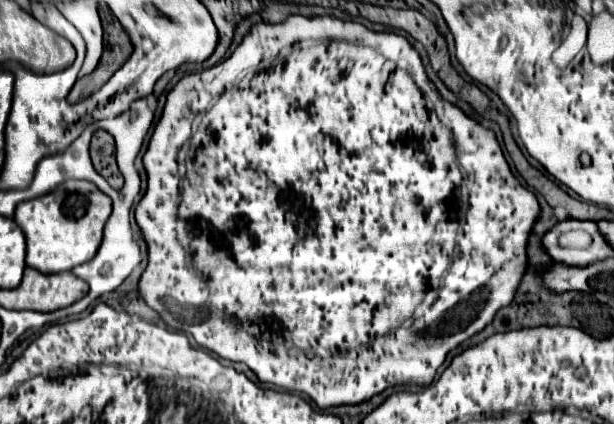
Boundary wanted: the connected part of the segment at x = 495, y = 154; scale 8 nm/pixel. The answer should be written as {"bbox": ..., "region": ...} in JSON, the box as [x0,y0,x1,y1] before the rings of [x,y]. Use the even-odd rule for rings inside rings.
{"bbox":[135,16,541,408],"region":[[[293,16],[293,20],[285,20],[281,24],[269,24],[269,22],[259,22],[255,24],[249,34],[241,40],[241,44],[235,48],[235,52],[223,60],[220,64],[204,70],[202,72],[192,73],[183,77],[174,88],[169,91],[167,94],[166,103],[163,109],[163,113],[159,121],[157,122],[153,135],[151,136],[151,142],[149,142],[149,148],[143,156],[143,166],[147,170],[147,192],[145,196],[141,198],[141,202],[137,204],[135,208],[135,220],[137,220],[137,226],[141,230],[141,236],[147,244],[147,258],[149,258],[149,264],[145,268],[145,272],[141,274],[141,280],[139,280],[139,294],[141,298],[145,300],[145,304],[149,308],[153,308],[161,318],[163,322],[169,326],[169,328],[175,328],[175,330],[183,330],[187,334],[191,334],[195,338],[195,342],[201,346],[201,348],[207,348],[211,352],[215,352],[217,356],[221,358],[227,358],[227,360],[233,360],[233,362],[245,362],[261,382],[265,384],[271,384],[271,386],[277,386],[285,391],[301,394],[303,396],[309,396],[309,398],[319,406],[319,408],[329,408],[329,406],[341,406],[341,404],[359,404],[359,402],[365,402],[369,398],[373,398],[375,394],[381,394],[385,388],[393,388],[397,384],[419,384],[419,386],[429,386],[437,368],[445,362],[445,356],[457,348],[461,342],[465,342],[467,338],[471,338],[473,334],[481,332],[491,320],[493,316],[497,314],[497,310],[505,308],[507,304],[511,304],[525,272],[527,272],[527,240],[529,240],[529,234],[533,230],[533,224],[541,212],[541,206],[539,206],[539,200],[537,196],[527,190],[519,178],[511,172],[503,152],[501,152],[501,146],[497,142],[497,136],[491,128],[485,128],[483,124],[479,124],[477,120],[469,118],[460,108],[452,105],[451,103],[443,100],[439,93],[437,92],[434,84],[428,79],[424,65],[419,54],[415,49],[407,42],[407,39],[399,34],[387,33],[387,32],[376,32],[371,31],[357,22],[343,22],[335,16],[315,16],[315,18],[305,18],[305,16]],[[398,60],[408,60],[408,69],[405,70],[405,66],[397,64]],[[417,86],[424,92],[428,93],[428,97],[432,95],[432,102],[434,104],[431,106],[431,102],[423,96],[423,92],[417,88]],[[197,113],[202,113],[203,120],[197,121],[195,115]],[[182,154],[187,154],[185,158],[185,166],[187,166],[187,172],[182,173],[179,170],[179,160]],[[199,176],[223,176],[223,180],[213,180],[213,198],[211,198],[211,180],[203,180],[203,208],[205,208],[205,214],[209,220],[209,226],[211,226],[211,234],[201,234],[201,232],[195,232],[191,234],[191,242],[189,238],[189,232],[177,232],[177,208],[179,208],[179,202],[181,202],[181,188],[179,188],[179,182],[181,178],[185,178],[185,184],[193,184],[199,188]],[[463,176],[467,180],[467,188],[469,188],[469,210],[467,210],[467,224],[465,224],[465,230],[459,234],[459,222],[455,220],[455,214],[453,214],[453,206],[455,206],[455,190],[461,186],[463,182]],[[473,292],[479,292],[479,298],[471,298]]]}

